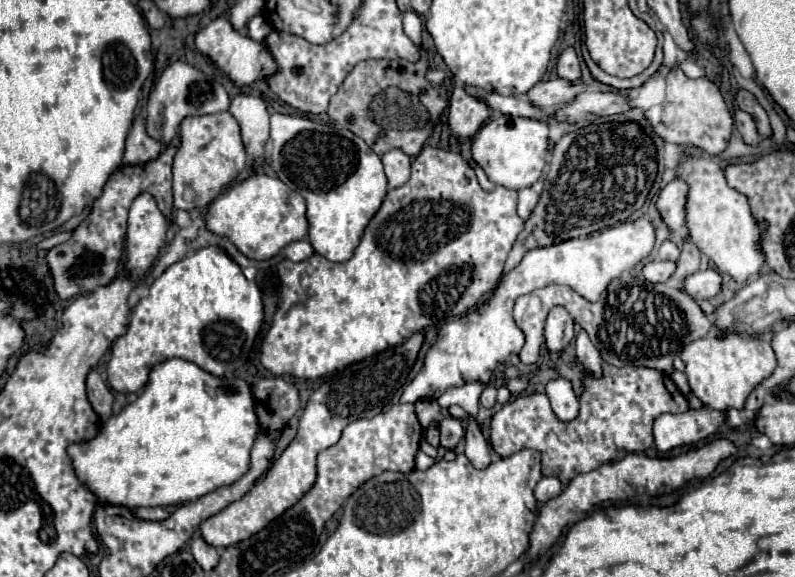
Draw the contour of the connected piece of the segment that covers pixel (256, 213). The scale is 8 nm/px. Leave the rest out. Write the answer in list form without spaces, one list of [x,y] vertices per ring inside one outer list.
[[[256,173],[234,183],[208,205],[206,229],[220,237],[228,237],[248,259],[264,261],[274,257],[288,243],[306,237],[306,201],[280,179]]]

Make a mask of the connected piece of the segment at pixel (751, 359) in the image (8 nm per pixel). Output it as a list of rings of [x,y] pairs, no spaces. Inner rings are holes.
[[[716,335],[702,337],[694,343],[688,343],[680,359],[684,361],[688,385],[692,393],[710,409],[724,411],[726,407],[744,409],[744,403],[748,395],[772,375],[776,367],[774,351],[770,343],[766,343],[760,337],[748,337],[748,335],[728,335],[726,339],[716,339]]]

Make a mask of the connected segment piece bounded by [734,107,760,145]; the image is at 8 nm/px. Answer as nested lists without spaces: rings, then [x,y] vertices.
[[[736,107],[734,123],[736,123],[736,127],[738,127],[738,131],[740,131],[744,143],[748,143],[748,145],[758,145],[758,143],[760,143],[760,135],[758,135],[758,131],[756,131],[756,127],[754,127],[754,121],[750,119],[750,115],[746,115],[746,113],[740,111],[738,107]]]

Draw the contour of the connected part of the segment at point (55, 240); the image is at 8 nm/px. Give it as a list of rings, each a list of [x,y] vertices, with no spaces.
[[[72,231],[58,233],[58,235],[50,237],[50,239],[44,239],[38,247],[42,247],[42,249],[52,249],[52,247],[56,247],[56,245],[60,245],[60,243],[64,243],[64,241],[68,241],[68,239],[70,239],[70,235],[72,235]]]

